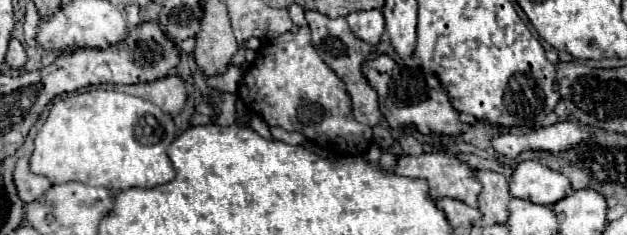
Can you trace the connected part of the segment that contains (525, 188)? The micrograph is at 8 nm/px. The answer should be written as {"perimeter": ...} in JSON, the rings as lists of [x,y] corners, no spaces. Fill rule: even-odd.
{"perimeter":[[[521,161],[509,179],[511,197],[535,201],[537,205],[553,205],[571,189],[569,179],[543,167],[537,161]]]}

